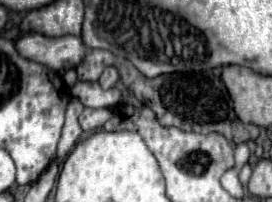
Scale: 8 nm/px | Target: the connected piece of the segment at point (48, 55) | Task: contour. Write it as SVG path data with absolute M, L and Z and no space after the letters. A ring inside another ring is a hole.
M20 33L16 39L16 49L22 57L34 59L54 71L76 67L86 53L86 47L80 37L64 35L64 37L46 37L42 33Z

